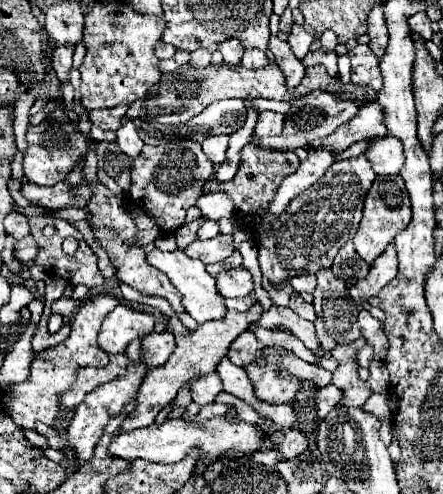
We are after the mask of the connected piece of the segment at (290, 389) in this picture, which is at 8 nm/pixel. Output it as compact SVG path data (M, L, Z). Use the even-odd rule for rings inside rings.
M280 346L262 348L262 356L256 362L244 366L248 378L254 384L254 394L260 402L286 404L294 402L296 394L302 390L302 380L296 376L278 376L278 362L284 354Z

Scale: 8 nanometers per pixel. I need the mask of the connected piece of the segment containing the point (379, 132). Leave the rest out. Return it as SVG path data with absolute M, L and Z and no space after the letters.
M372 102L372 104L362 104L358 114L342 124L332 136L328 136L328 140L316 140L316 144L312 146L318 146L318 148L336 148L336 152L342 152L346 148L350 148L352 144L360 142L360 140L366 140L366 138L372 138L372 136L386 136L386 126L384 126L384 112L382 112L382 106L378 102Z

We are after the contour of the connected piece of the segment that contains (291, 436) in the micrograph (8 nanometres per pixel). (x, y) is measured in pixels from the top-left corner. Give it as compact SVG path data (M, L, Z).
M290 430L284 438L284 444L280 446L280 454L282 454L282 460L290 460L290 458L296 458L300 456L302 452L306 452L310 446L308 442L308 436L302 432L302 430Z

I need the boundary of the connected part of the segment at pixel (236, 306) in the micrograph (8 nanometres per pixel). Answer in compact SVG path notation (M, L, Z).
M242 296L242 298L232 298L232 300L226 300L226 308L230 310L236 310L236 312L246 312L250 306L252 306L252 296Z

